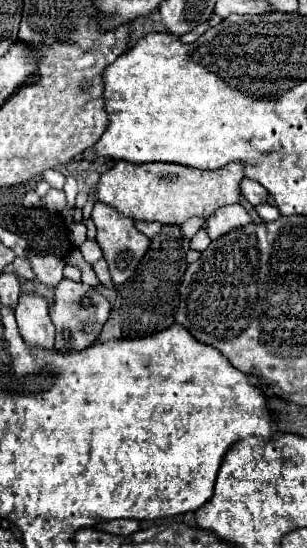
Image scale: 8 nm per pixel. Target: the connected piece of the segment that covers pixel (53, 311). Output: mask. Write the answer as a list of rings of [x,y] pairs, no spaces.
[[[63,278],[55,288],[55,304],[49,308],[49,316],[57,328],[55,348],[63,354],[85,350],[87,346],[91,346],[97,340],[99,332],[103,330],[103,324],[107,322],[109,312],[111,312],[111,308],[109,308],[107,298],[103,294],[99,294],[93,286]]]

